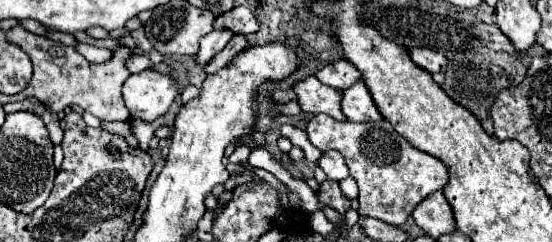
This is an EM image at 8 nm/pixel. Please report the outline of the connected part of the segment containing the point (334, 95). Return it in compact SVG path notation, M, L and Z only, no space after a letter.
M307 76L305 80L297 82L293 90L299 96L297 100L305 114L327 114L335 120L345 120L345 114L339 106L341 92L321 84L321 80L317 80L315 76Z

